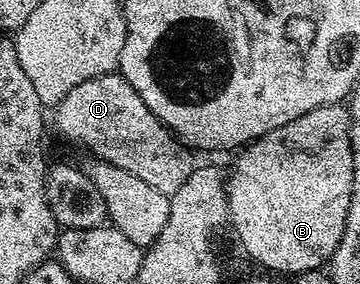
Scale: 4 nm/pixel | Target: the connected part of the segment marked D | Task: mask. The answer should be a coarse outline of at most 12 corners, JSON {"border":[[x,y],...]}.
{"border":[[121,73],[76,84],[54,122],[170,194],[195,155]]}

